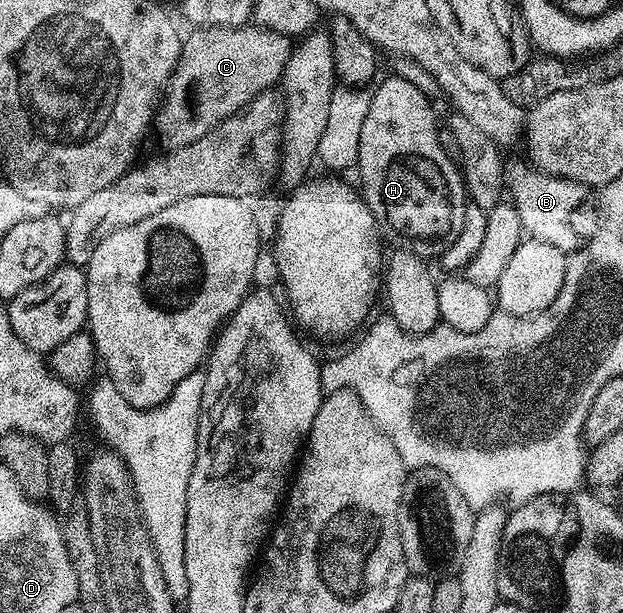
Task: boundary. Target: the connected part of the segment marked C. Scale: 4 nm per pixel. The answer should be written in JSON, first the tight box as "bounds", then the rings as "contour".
{"bounds":[154,24,293,152],"contour":[[[255,24],[242,26],[202,26],[191,31],[193,34],[183,39],[180,47],[180,59],[176,61],[176,71],[168,81],[168,88],[159,106],[156,107],[154,134],[165,151],[171,152],[186,144],[194,144],[206,132],[215,126],[221,126],[230,116],[257,98],[258,95],[271,91],[272,86],[284,77],[284,69],[292,55],[293,39],[278,32],[264,30]]]}

